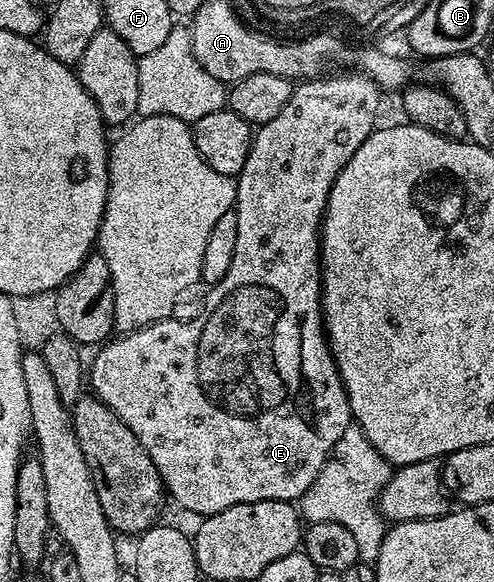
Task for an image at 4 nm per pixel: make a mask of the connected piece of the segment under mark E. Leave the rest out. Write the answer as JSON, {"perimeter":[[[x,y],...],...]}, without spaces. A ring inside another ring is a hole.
{"perimeter":[[[342,72],[339,76],[330,76],[331,74],[323,75],[321,78],[315,78],[299,83],[295,87],[292,98],[288,98],[288,106],[284,106],[284,110],[280,110],[280,114],[276,114],[276,118],[272,118],[272,122],[261,125],[253,133],[250,141],[250,149],[248,150],[248,162],[244,162],[244,170],[240,170],[240,174],[236,177],[238,181],[238,198],[236,201],[236,211],[238,214],[238,225],[236,226],[236,254],[232,254],[232,266],[228,266],[228,274],[224,274],[224,278],[220,278],[220,282],[216,282],[209,289],[210,292],[206,296],[206,301],[203,302],[203,312],[199,316],[194,316],[191,320],[178,320],[179,318],[167,318],[165,320],[157,320],[154,324],[149,324],[147,328],[138,328],[135,332],[127,332],[111,339],[109,342],[101,345],[97,349],[98,357],[94,361],[89,361],[88,364],[88,384],[92,387],[93,395],[98,397],[98,401],[106,408],[112,409],[118,417],[123,420],[132,430],[132,434],[136,434],[136,438],[140,438],[140,442],[144,446],[144,450],[148,450],[148,454],[152,458],[152,462],[156,466],[156,470],[162,475],[162,487],[170,496],[183,508],[186,512],[195,512],[198,518],[205,518],[216,514],[220,510],[228,510],[228,506],[240,506],[248,502],[264,502],[265,500],[289,500],[297,501],[308,490],[308,486],[312,486],[312,482],[316,482],[316,478],[320,474],[320,470],[324,466],[324,462],[330,453],[333,452],[336,442],[340,442],[340,438],[344,434],[344,430],[352,427],[352,417],[350,414],[350,403],[348,402],[348,394],[346,388],[342,385],[342,379],[338,373],[338,367],[334,361],[334,356],[330,352],[330,346],[326,339],[324,325],[322,322],[322,262],[320,259],[320,229],[322,226],[322,218],[326,215],[326,203],[330,197],[332,186],[336,182],[338,175],[344,170],[344,166],[352,158],[352,154],[356,154],[356,150],[360,150],[360,146],[370,137],[370,133],[376,127],[374,119],[378,116],[378,95],[380,89],[377,84],[373,84],[366,76],[361,74],[353,74]]]}

